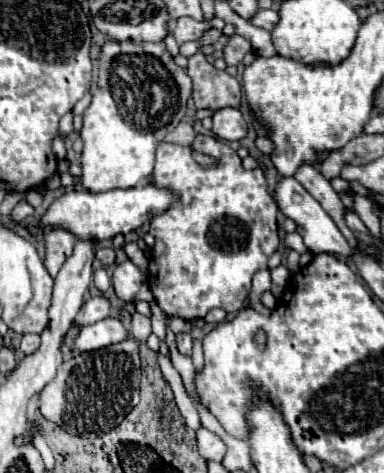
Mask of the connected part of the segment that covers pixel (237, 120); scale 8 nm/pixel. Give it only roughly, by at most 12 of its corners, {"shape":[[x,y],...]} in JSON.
{"shape":[[237,108],[213,112],[213,134],[241,140],[247,122]]}

